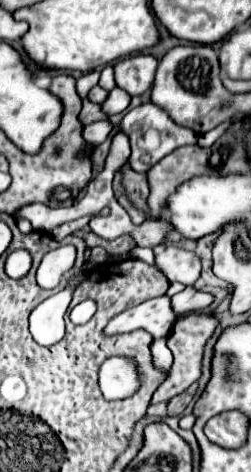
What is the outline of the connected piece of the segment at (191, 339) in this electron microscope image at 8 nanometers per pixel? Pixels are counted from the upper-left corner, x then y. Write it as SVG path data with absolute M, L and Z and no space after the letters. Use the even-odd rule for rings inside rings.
M188 314L184 318L178 318L178 322L172 328L172 334L168 336L168 348L174 354L174 364L172 364L168 378L154 392L154 398L152 398L154 402L162 402L162 400L168 402L172 396L184 392L192 382L196 382L200 378L202 348L204 348L204 342L208 340L208 336L214 332L214 328L216 328L216 320L212 318L212 314ZM196 340L198 340L198 344L196 344Z

